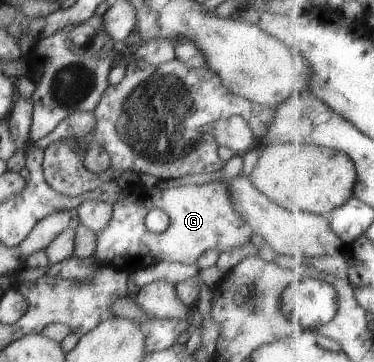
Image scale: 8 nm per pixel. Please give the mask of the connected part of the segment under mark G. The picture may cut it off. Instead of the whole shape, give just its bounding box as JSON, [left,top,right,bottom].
[93,181,252,274]

